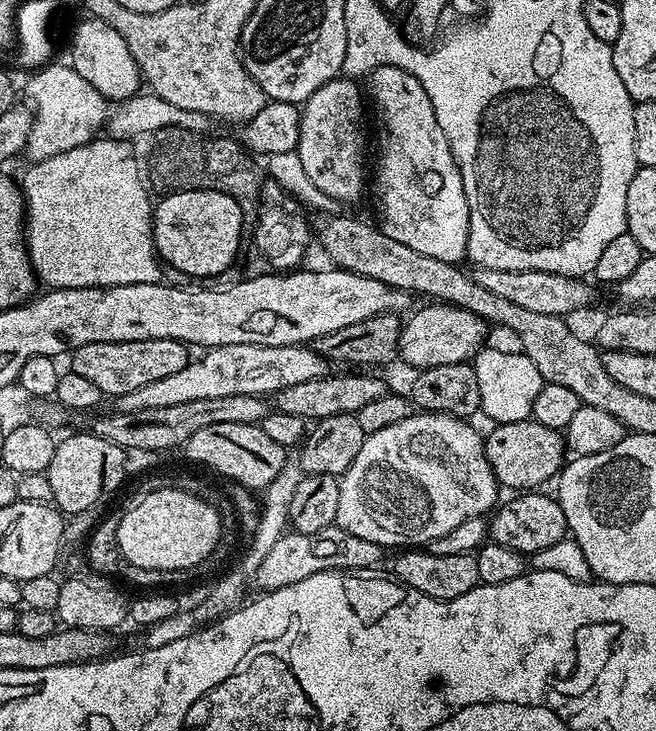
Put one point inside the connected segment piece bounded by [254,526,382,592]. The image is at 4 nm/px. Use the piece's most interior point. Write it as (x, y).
(295, 556)

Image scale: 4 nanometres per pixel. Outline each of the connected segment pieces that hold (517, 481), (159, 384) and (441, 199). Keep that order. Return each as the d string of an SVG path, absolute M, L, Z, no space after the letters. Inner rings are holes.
M534 419L522 422L498 424L492 433L484 436L484 457L488 460L497 485L501 489L536 490L549 480L559 477L561 468L566 463L566 445L559 431L550 426L542 426Z
M231 344L230 346L220 346L218 348L205 351L201 360L193 359L186 367L178 370L175 374L170 374L167 378L160 378L157 382L150 382L147 386L142 386L139 390L131 391L130 394L122 395L118 398L118 408L122 412L133 412L134 410L160 409L162 406L181 405L183 402L202 401L205 398L224 398L233 394L250 394L251 396L271 397L273 394L286 390L286 386L298 386L298 382L310 382L310 378L322 378L329 375L330 364L313 347L291 344L290 346L258 346L257 344Z
M378 66L378 70L368 73L366 83L367 99L376 103L376 120L380 123L380 157L376 160L376 181L370 184L370 192L376 195L376 208L380 211L378 227L389 238L402 242L402 246L418 250L418 254L460 264L468 254L470 206L466 202L460 168L446 134L442 134L442 126L438 126L430 97L426 90L422 90L422 82L418 82L414 74L398 70L398 66Z

